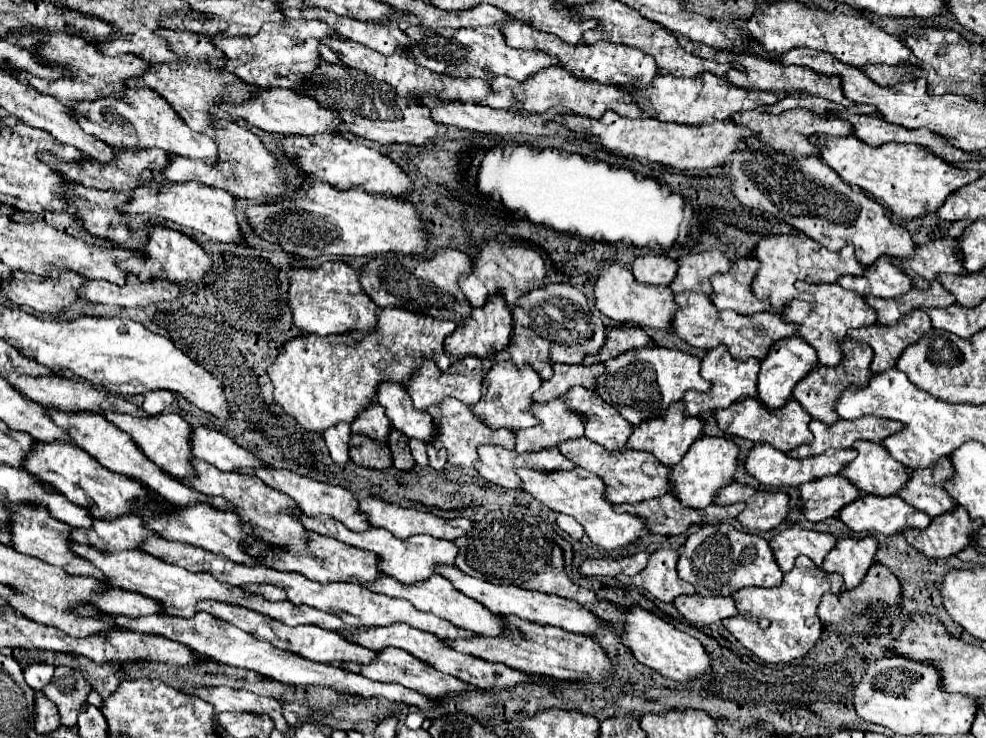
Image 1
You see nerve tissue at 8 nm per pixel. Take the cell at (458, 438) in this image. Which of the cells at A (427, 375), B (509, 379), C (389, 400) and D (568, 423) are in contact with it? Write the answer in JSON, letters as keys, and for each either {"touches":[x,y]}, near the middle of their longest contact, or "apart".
{"A":{"touches":[448,397]},"B":{"touches":[488,423]},"C":{"touches":[433,424]},"D":{"touches":[514,440]}}

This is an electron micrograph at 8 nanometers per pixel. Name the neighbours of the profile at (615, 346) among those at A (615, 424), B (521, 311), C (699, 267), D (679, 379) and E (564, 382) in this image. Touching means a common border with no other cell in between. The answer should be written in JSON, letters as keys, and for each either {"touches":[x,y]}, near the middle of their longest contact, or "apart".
{"A":"apart","B":{"touches":[599,350]},"C":"apart","D":{"touches":[626,351]},"E":{"touches":[591,364]}}

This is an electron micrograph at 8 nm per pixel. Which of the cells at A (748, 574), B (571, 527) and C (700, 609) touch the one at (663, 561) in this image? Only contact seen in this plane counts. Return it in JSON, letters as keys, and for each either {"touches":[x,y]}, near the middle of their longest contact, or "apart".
{"A":{"touches":[681,577]},"B":"apart","C":{"touches":[682,595]}}

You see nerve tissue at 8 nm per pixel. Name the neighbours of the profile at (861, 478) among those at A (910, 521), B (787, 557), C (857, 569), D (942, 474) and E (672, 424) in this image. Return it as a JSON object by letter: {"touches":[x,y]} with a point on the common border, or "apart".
{"A":{"touches":[878,495]},"B":"apart","C":"apart","D":{"touches":[905,482]},"E":"apart"}

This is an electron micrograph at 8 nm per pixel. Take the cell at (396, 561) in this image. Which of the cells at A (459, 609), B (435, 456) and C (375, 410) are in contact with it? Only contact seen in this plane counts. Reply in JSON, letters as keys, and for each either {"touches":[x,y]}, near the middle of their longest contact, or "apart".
{"A":{"touches":[405,582]},"B":"apart","C":"apart"}

